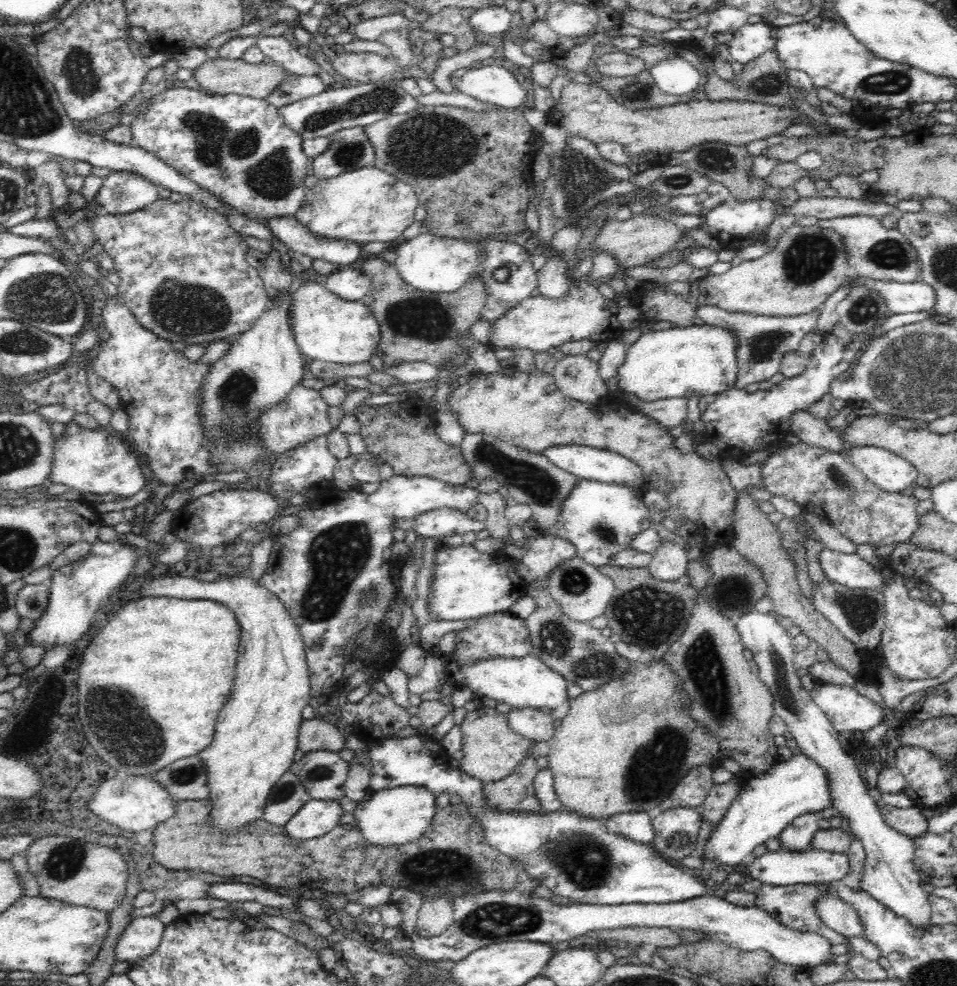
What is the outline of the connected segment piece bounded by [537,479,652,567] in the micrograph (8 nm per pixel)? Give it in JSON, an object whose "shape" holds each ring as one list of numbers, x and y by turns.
{"shape":[[580,479,578,486,574,486,568,498,562,502,558,523,537,530,538,534,551,534,566,539,576,547,577,556,584,562,600,567,609,564,617,552,628,549,633,538,651,523,652,511,634,490,618,484]]}

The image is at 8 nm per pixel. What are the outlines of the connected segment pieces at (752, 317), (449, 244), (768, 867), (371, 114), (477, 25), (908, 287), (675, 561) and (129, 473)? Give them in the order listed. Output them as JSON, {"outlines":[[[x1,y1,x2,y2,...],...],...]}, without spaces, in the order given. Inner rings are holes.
{"outlines":[[[698,306,696,316,718,328,727,328,736,338,735,357,737,377,734,388,744,389,752,382,770,380,779,372,781,360,788,352,797,351,800,340,811,330,817,329,818,317,822,307,800,316,762,316,754,313,728,312,716,306]],[[420,234,402,243,396,250,398,257,394,266,408,285,427,293,453,293,461,289,474,277,482,278,486,287,486,302,482,318,491,323,498,320,508,309,530,297,539,285,537,272,532,267,532,250,512,242,490,240,469,242,468,240,442,238,440,235],[506,266,510,272,503,282,494,279,494,272]],[[780,848,778,851,751,857,748,865,744,866,744,872,763,884,774,886,788,886,810,884,815,882,832,882,842,880,850,870,850,863,846,853,829,853,823,850,808,849,803,851,786,851]],[[370,80,364,84,347,84,317,96,288,104,279,108,282,120,302,138,330,137,342,129,365,127,393,114,404,114,420,106,417,98,412,98,402,88,401,80]],[[487,6,476,10,468,18,468,25,478,34,490,36,490,40,499,41,510,29,512,13,503,6]],[[858,277,853,286,863,284,882,294,888,310,894,314,912,314,932,310,936,302,935,290,925,282,890,282]],[[662,541,659,547,651,553,652,562,647,570,651,576,663,582,683,580,688,568,686,549,680,543]],[[72,419,66,432,55,438,54,460,49,483,65,484,82,494,114,494,118,498,132,498,144,488,148,480,142,475,140,462,126,450,121,436,106,428,88,430]]]}

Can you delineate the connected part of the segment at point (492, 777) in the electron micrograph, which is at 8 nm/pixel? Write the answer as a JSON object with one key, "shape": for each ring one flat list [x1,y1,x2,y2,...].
{"shape":[[479,706,474,712,467,712,461,724,461,733,464,756,459,760,459,768,485,783,506,778,534,748,534,742,516,734,508,725,508,716,495,708]]}

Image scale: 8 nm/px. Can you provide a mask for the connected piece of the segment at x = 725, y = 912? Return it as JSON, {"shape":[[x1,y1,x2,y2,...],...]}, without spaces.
{"shape":[[395,888,390,903,402,912,401,931,413,941,414,954,434,960,434,963,450,965,465,960,472,952,495,943,514,942,566,942,578,936,600,930,618,928,668,928,694,930,710,936,716,941,742,951,764,950,779,964,795,966,797,969,811,969,830,963,834,957,828,939,812,931,792,931,778,923,776,915,768,914,756,906,746,908,728,902,722,895,702,895,684,902,666,904,555,904,550,899,518,890,493,890,486,894,463,894,451,898,446,894,447,903,453,899,454,923,436,937,424,938,414,931,424,895,408,888]]}

